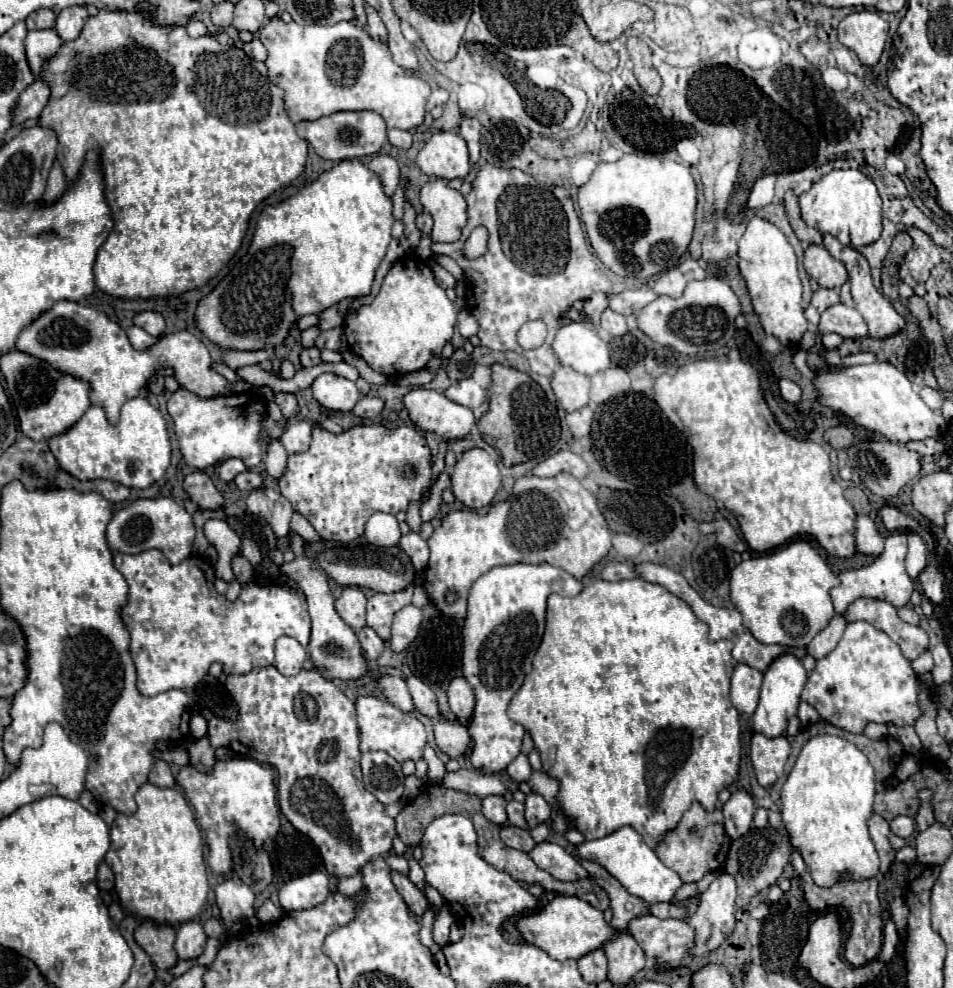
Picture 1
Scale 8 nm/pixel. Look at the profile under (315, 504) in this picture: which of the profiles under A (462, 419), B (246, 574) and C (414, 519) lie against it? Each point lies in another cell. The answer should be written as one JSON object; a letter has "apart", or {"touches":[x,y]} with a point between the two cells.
{"A":{"touches":[417,428]},"B":"apart","C":{"touches":[408,503]}}

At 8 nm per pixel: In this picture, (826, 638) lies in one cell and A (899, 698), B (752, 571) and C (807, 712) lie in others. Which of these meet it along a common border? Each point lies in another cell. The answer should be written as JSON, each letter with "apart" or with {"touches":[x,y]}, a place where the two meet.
{"A":{"touches":[836,644]},"B":{"touches":[821,629]},"C":"apart"}

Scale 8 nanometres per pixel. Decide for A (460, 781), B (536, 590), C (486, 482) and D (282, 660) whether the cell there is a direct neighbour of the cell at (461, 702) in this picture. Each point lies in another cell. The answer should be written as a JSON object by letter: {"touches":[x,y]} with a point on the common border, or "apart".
{"A":"apart","B":{"touches":[473,696]},"C":"apart","D":"apart"}

